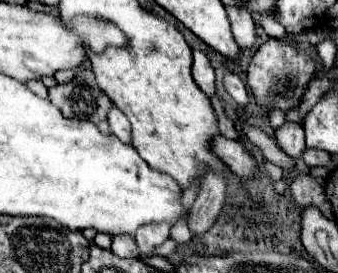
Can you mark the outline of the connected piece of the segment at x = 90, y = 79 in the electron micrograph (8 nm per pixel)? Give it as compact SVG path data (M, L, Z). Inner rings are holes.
M89 66L79 68L71 84L57 84L49 88L49 100L61 110L63 116L79 122L95 122L103 134L111 134L107 112L113 108L113 102L101 92Z

